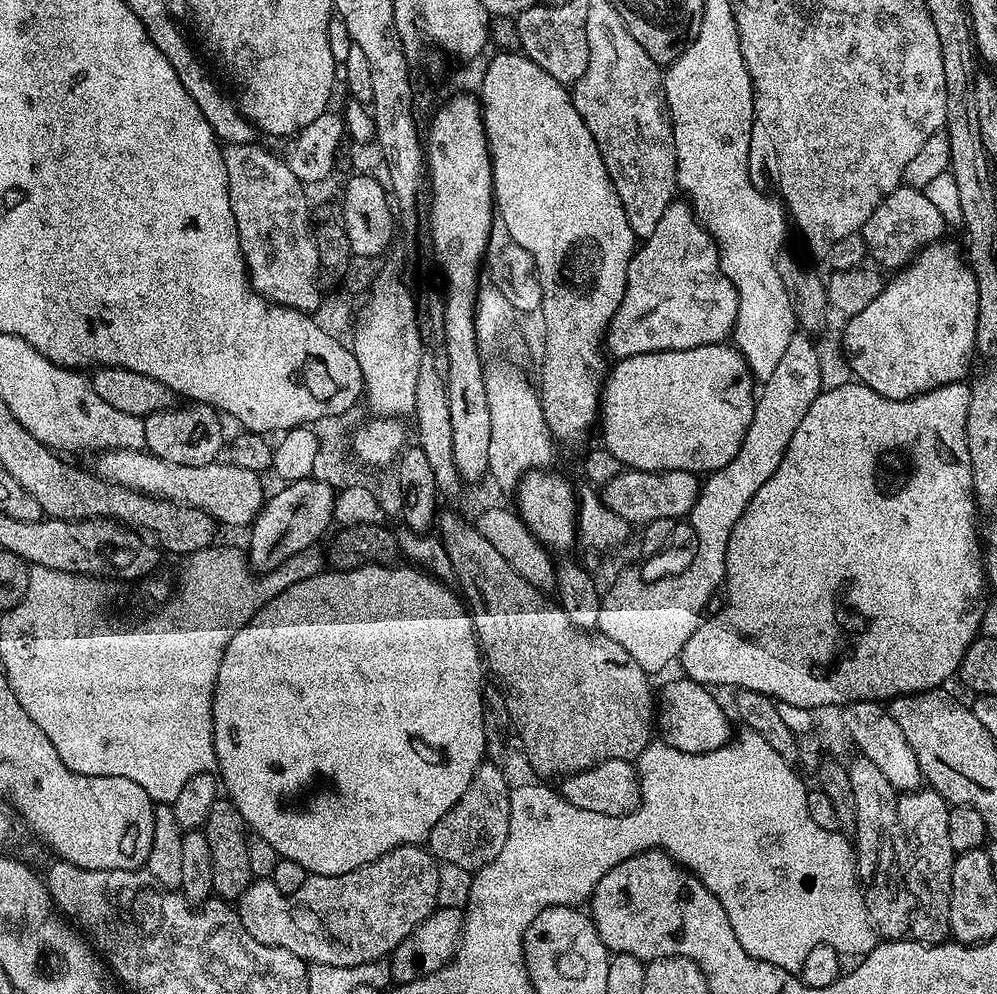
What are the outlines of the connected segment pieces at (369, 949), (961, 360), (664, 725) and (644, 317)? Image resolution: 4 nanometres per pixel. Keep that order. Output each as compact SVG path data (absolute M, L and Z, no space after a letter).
M403 844L401 848L395 848L386 853L382 858L378 858L372 864L367 864L361 868L350 870L350 874L338 874L337 876L313 876L309 875L308 881L302 886L302 890L298 890L298 894L282 894L278 890L278 886L274 886L271 879L256 878L252 884L240 895L238 901L238 911L240 920L244 923L246 934L250 934L250 938L254 938L258 942L262 942L266 946L274 946L282 950L290 950L290 954L298 954L298 958L302 958L309 965L325 964L326 966L362 966L363 964L375 964L383 961L385 958L391 957L392 951L406 939L407 936L415 930L422 921L429 916L431 912L435 912L438 907L436 899L440 896L440 868L435 856L428 851L427 847L419 844Z
M941 238L935 244L929 244L927 248L923 248L918 255L912 259L909 264L904 265L895 273L893 280L889 279L885 283L884 289L878 294L878 298L874 298L874 302L870 302L870 306L866 306L866 310L862 310L858 314L854 314L848 318L846 326L843 347L847 356L848 364L852 367L852 375L857 381L866 386L870 386L870 390L874 390L878 394L882 394L886 398L894 398L895 400L909 400L915 396L926 394L930 390L934 390L938 386L946 386L947 384L958 384L965 379L964 375L968 372L968 367L973 367L974 353L976 350L976 323L978 322L978 281L974 278L968 261L962 255L961 249L948 241L948 238Z
M687 678L679 679L670 681L661 692L659 689L658 711L654 716L659 739L677 748L685 757L700 756L703 752L715 754L719 748L727 745L733 735L728 716L723 706L708 693L711 691L705 685Z
M676 198L670 206L666 206L666 214L658 218L654 234L643 237L628 264L628 285L614 318L608 323L606 352L616 360L625 360L647 352L673 352L723 344L731 337L737 318L738 294L722 270L720 251L716 249L715 240L700 225L691 204Z

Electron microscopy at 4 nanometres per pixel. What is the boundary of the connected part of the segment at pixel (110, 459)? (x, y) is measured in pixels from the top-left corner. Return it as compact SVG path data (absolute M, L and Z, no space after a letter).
M138 448L104 450L95 460L94 471L103 480L144 492L148 496L158 496L161 500L173 500L176 504L197 508L210 514L221 525L233 524L236 528L243 524L251 525L266 501L266 492L264 494L264 488L260 485L261 473L242 469L231 462L178 466L178 462L166 462L153 456L151 452Z

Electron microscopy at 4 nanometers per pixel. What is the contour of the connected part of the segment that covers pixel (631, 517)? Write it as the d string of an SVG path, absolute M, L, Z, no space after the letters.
M621 470L615 476L603 481L602 499L604 504L618 514L629 526L643 526L658 522L658 518L670 518L679 521L680 516L687 517L700 497L701 477L686 470L669 472L633 472Z

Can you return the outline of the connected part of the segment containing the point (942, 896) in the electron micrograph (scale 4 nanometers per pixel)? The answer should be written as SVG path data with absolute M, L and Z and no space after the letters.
M921 786L914 792L903 793L897 799L898 822L902 822L902 830L908 843L908 885L916 899L916 913L912 915L911 939L923 944L943 944L951 937L950 926L950 894L952 893L952 863L957 853L950 846L950 814L949 803L941 798L935 790Z

